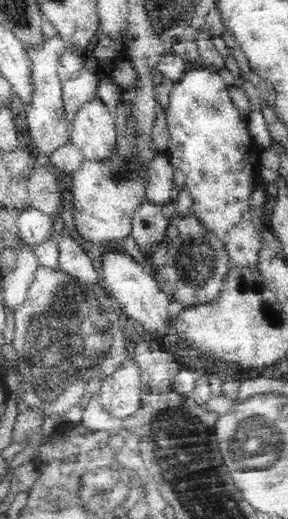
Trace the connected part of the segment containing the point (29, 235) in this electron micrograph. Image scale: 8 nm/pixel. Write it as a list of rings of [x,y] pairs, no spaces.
[[[35,207],[24,210],[18,218],[19,238],[27,244],[41,244],[52,236],[55,216],[45,214]]]

